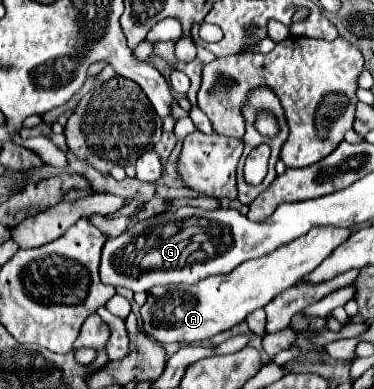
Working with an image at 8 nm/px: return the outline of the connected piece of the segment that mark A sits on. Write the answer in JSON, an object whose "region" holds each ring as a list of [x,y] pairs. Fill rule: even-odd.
{"region":[[[318,225],[312,227],[304,237],[290,241],[276,249],[276,253],[268,253],[268,257],[258,257],[238,265],[228,275],[208,277],[196,285],[166,285],[154,287],[148,291],[148,301],[142,305],[140,313],[144,319],[144,329],[162,343],[172,341],[204,341],[210,339],[234,325],[242,323],[248,313],[268,305],[272,297],[282,293],[284,289],[296,285],[302,277],[312,273],[332,251],[342,245],[350,237],[352,229],[338,229],[334,225]]]}

